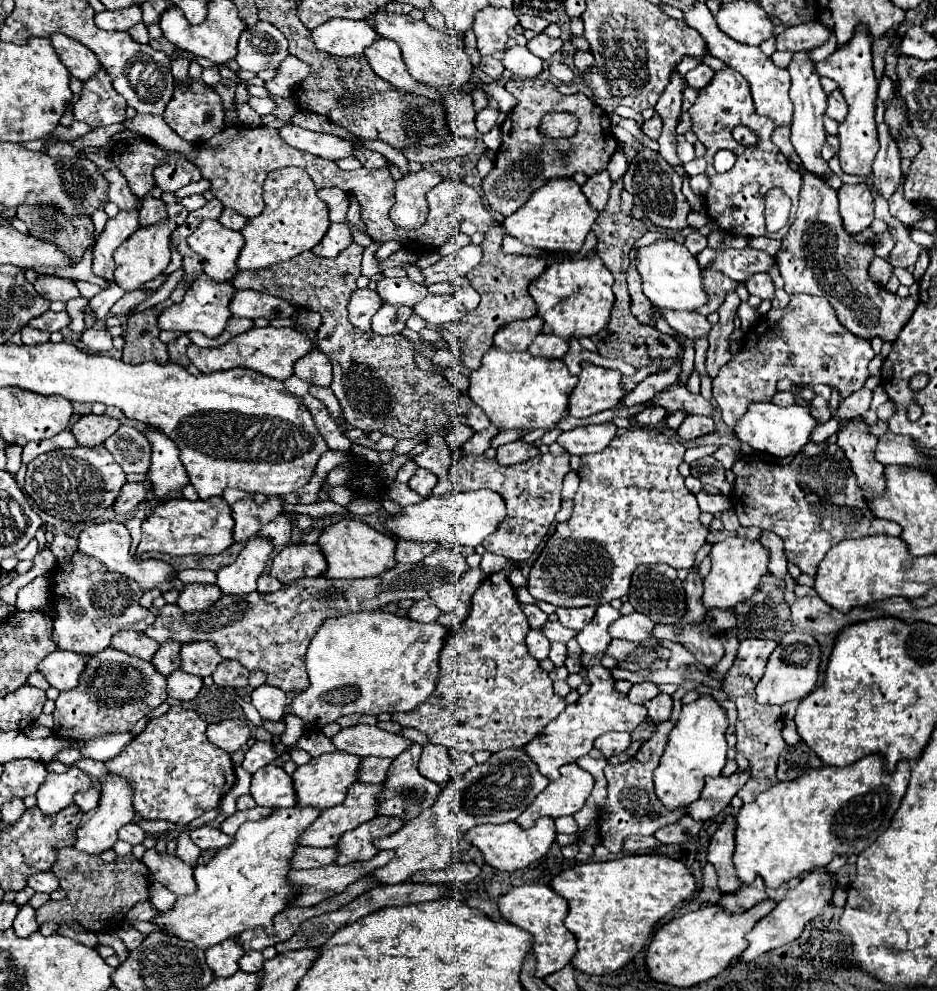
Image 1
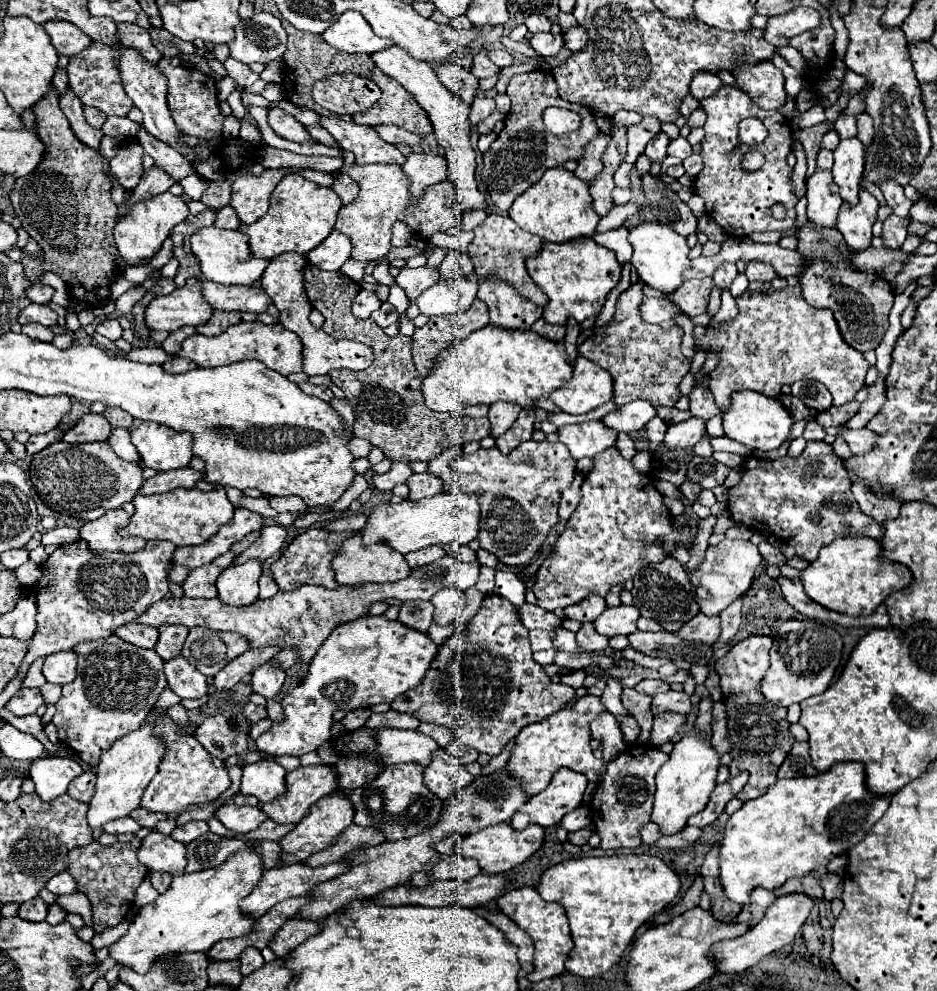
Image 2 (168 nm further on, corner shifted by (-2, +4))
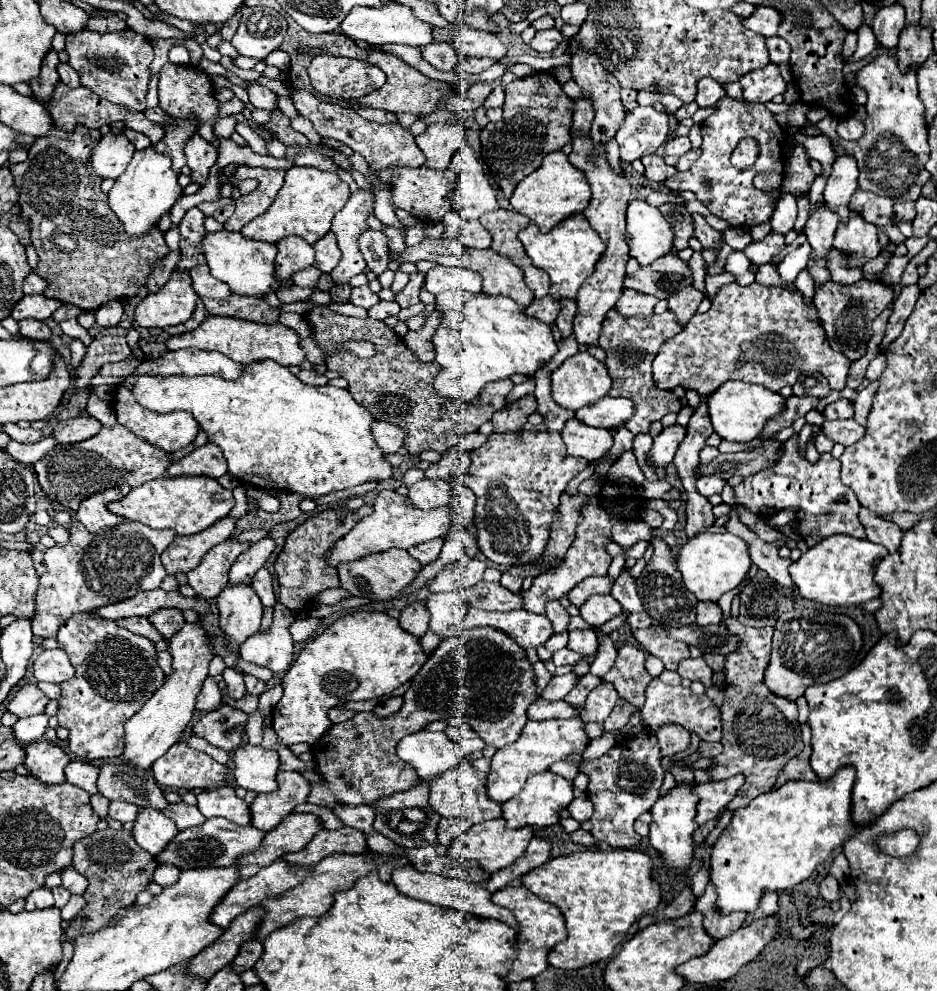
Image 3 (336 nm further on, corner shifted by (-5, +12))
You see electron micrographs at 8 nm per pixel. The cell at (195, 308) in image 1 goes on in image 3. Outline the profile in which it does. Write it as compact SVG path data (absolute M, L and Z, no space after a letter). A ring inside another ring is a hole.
M174 272L170 280L154 294L148 294L138 302L134 310L134 322L142 328L168 328L184 324L196 304L196 292L186 272Z

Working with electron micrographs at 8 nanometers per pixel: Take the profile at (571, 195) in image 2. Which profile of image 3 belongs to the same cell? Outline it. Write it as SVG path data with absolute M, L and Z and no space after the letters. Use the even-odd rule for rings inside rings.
M556 150L544 156L538 170L534 170L524 180L520 180L520 184L516 184L510 204L516 212L528 216L540 228L540 232L548 232L548 228L554 228L560 220L582 212L588 206L590 196L592 194L588 192L588 182L584 180L584 174L568 162L562 150Z

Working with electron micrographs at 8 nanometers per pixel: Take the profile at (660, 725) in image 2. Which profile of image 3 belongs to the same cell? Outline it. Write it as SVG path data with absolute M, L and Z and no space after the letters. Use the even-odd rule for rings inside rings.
M668 724L660 728L658 742L660 742L662 756L674 756L678 752L684 752L690 746L690 732L678 724Z

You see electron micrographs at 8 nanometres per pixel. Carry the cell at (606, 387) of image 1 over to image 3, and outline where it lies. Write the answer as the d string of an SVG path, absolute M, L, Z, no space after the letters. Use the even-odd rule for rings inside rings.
M578 352L570 356L560 368L552 372L552 400L566 410L582 408L592 400L600 400L608 396L608 388L612 388L612 378L608 376L606 366L598 362L594 356L590 356L588 352Z

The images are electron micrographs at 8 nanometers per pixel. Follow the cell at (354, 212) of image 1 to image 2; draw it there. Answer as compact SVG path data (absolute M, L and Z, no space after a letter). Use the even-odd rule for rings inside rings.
M345 174L335 176L333 190L335 190L335 194L341 198L343 206L355 202L355 200L357 200L357 194L359 194L359 186L357 186L357 182L353 182L353 180L351 180L349 176L345 176Z

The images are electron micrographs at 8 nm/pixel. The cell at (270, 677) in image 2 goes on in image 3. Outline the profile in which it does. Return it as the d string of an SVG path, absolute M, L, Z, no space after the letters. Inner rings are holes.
M280 602L274 606L274 618L266 632L252 636L240 648L240 656L248 662L268 666L274 674L288 670L294 658L294 640L288 632L294 616Z

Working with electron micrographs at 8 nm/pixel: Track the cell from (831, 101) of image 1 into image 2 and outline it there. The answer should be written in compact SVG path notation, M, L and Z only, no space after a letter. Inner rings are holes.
M841 114L835 122L835 130L841 134L841 138L849 138L849 136L855 136L857 134L857 120L855 116L849 116L849 114Z

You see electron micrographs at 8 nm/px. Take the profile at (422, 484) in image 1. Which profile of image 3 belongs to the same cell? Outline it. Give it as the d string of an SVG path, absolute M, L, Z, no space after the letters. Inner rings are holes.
M420 480L408 488L408 498L412 504L420 510L432 510L440 506L452 506L454 504L454 494L448 482L444 480Z

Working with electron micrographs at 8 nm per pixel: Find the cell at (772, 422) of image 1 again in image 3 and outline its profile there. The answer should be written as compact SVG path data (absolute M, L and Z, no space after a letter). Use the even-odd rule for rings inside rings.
M728 380L728 382L720 384L708 396L706 404L708 404L708 416L710 416L714 432L722 440L730 440L730 442L750 442L750 440L754 440L762 432L766 420L784 410L784 398L780 394L770 392L764 386L744 384L744 382L736 382L736 380Z

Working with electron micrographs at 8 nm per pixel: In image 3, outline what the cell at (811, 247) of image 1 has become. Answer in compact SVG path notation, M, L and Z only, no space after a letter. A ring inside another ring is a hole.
M860 280L850 286L828 282L824 284L824 288L816 288L814 306L818 310L818 318L830 346L836 352L842 352L850 362L854 362L866 354L866 344L872 336L872 322L892 302L892 298L894 298L892 288L882 282Z

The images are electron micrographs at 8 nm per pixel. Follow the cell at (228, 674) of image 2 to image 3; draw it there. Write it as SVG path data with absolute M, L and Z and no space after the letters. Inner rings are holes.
M226 668L224 674L222 674L224 682L226 682L226 688L228 688L228 696L232 700L240 700L246 696L246 686L244 686L244 676L234 670L234 668Z

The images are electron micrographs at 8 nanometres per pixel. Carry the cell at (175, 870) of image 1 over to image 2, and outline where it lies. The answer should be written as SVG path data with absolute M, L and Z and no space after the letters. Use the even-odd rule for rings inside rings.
M157 830L151 832L139 848L139 862L149 868L149 872L161 872L171 876L185 874L187 866L187 848L183 842L163 836Z

